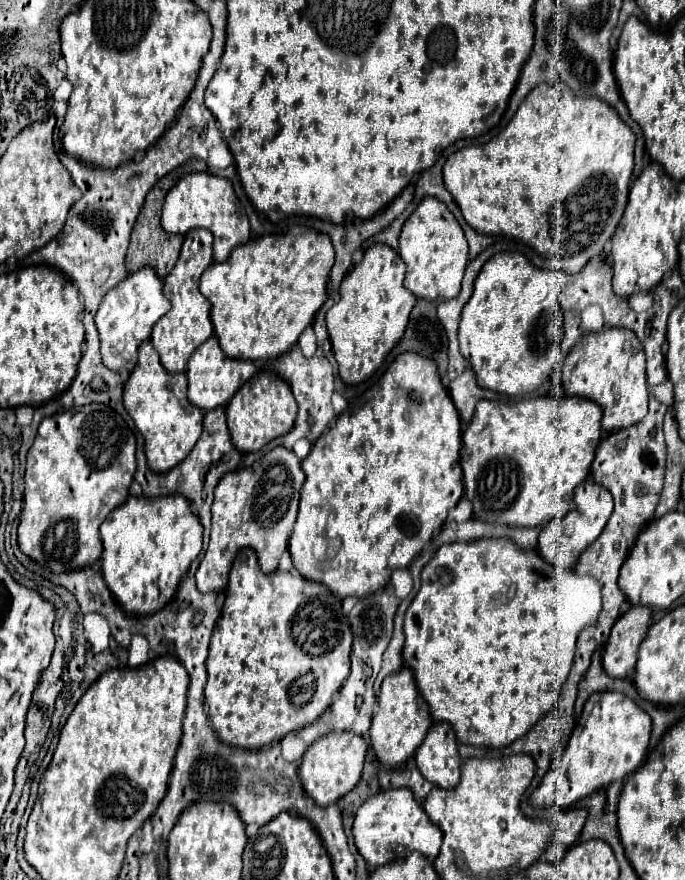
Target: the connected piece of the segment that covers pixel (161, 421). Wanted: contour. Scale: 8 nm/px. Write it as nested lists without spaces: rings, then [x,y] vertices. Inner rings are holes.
[[[144,341],[138,347],[138,363],[124,385],[124,407],[146,441],[144,451],[148,467],[156,473],[164,473],[176,467],[192,451],[202,433],[202,409],[190,405],[188,401],[186,375],[168,373],[160,365],[158,353],[150,341]]]

